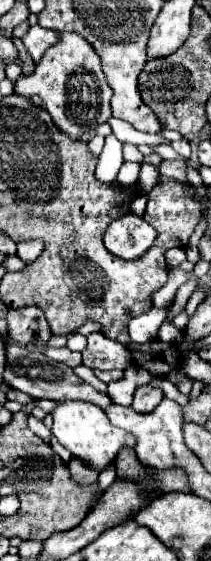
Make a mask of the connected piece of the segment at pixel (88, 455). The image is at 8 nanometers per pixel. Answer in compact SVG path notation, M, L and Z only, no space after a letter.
M70 399L58 401L50 415L54 419L52 435L58 439L58 443L66 447L72 455L84 459L96 469L104 469L118 455L122 447L134 447L132 435L112 427L106 413L88 401L70 401Z

